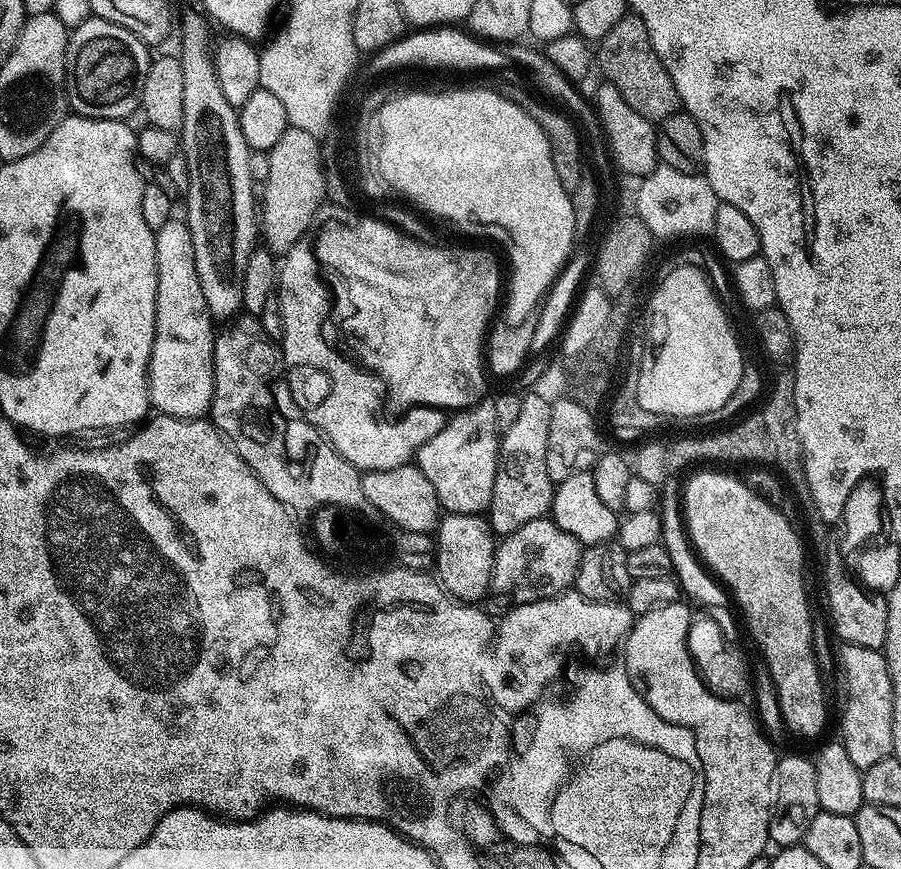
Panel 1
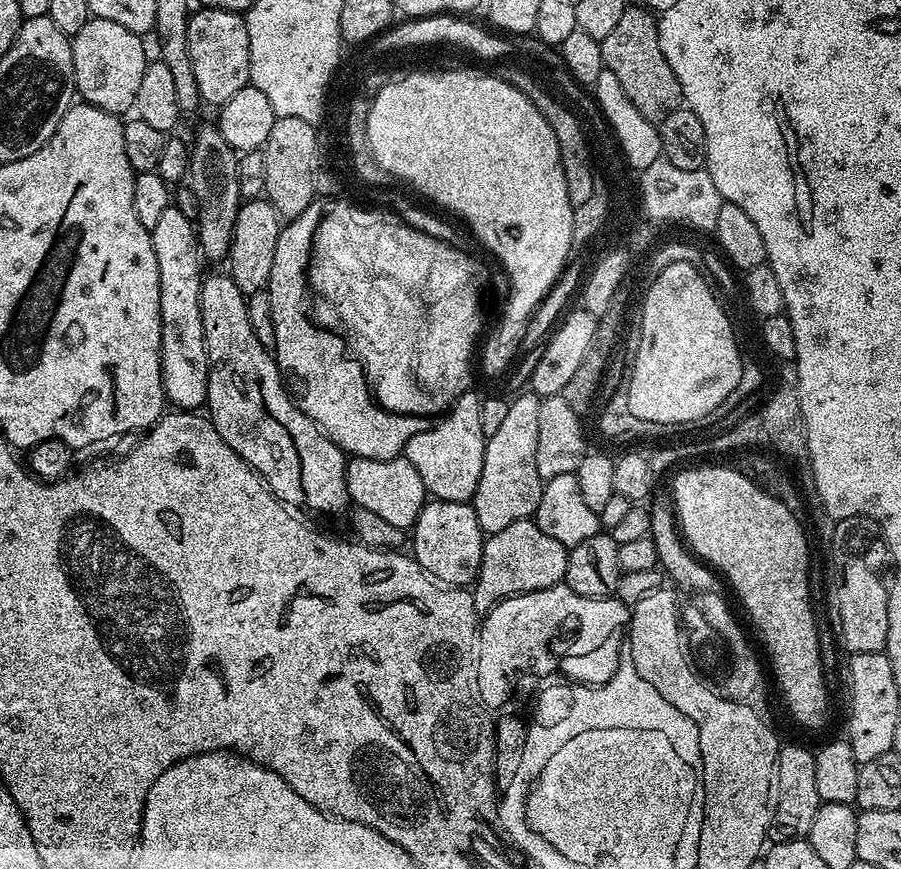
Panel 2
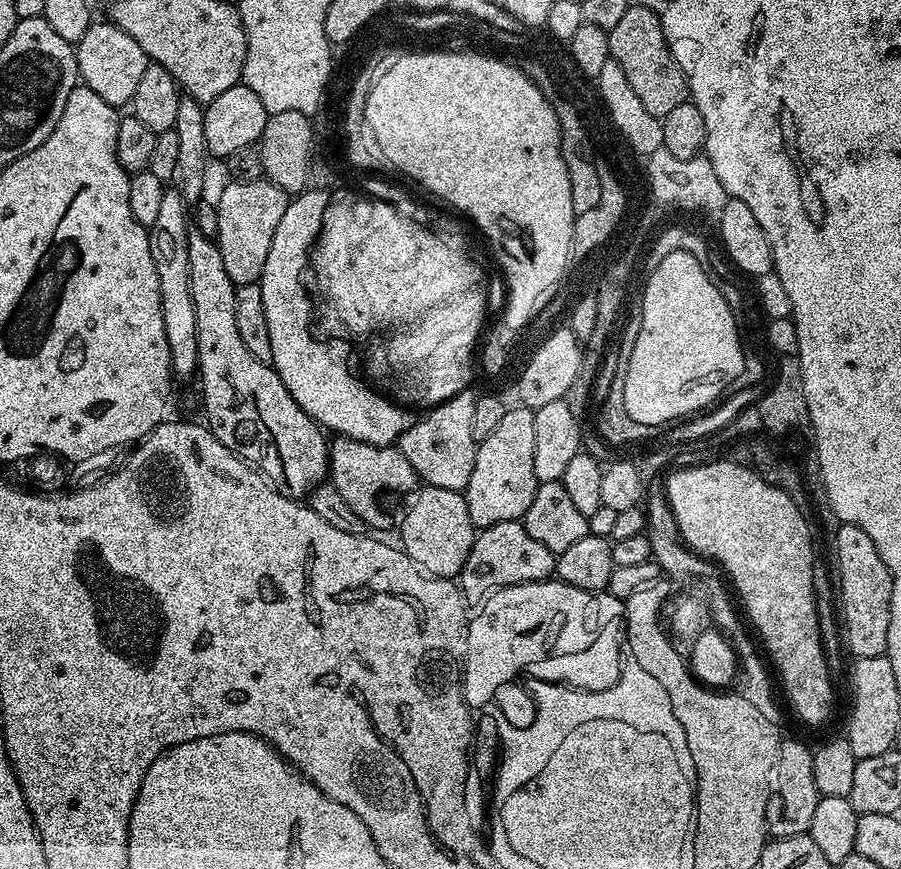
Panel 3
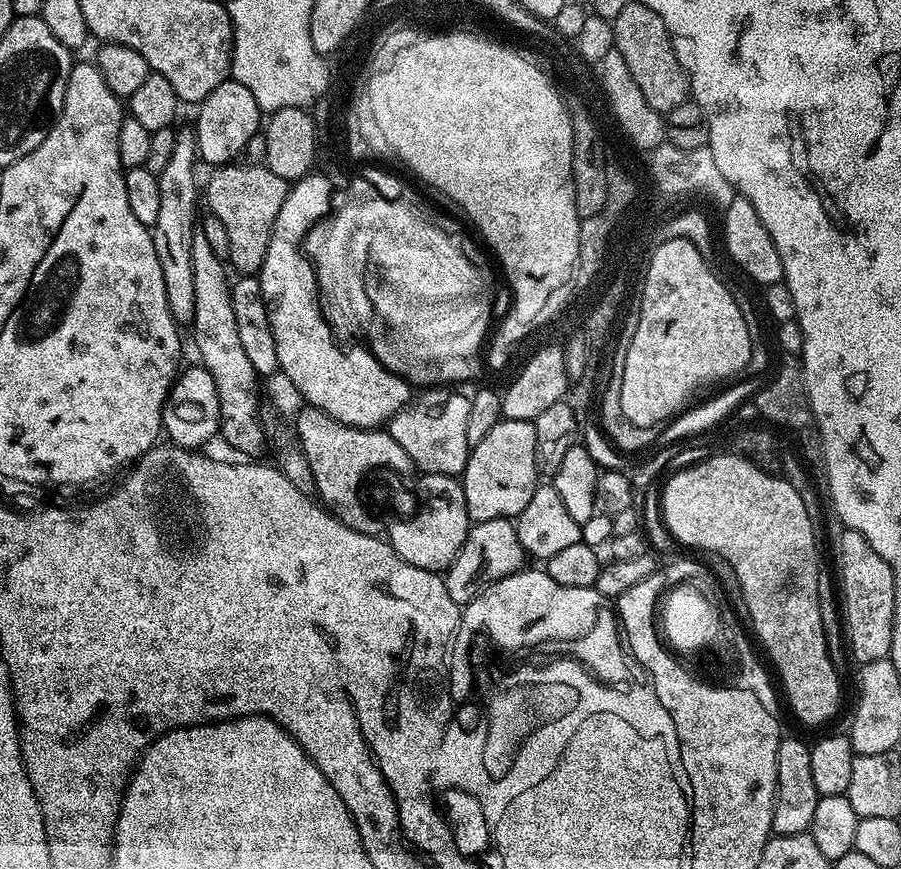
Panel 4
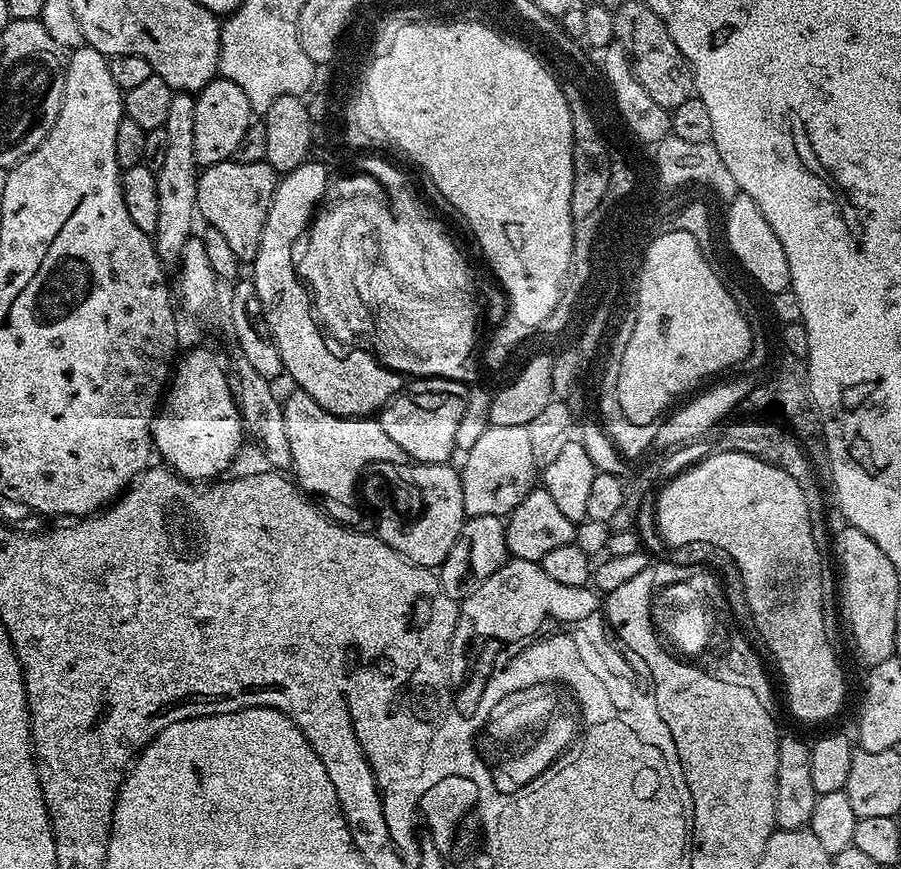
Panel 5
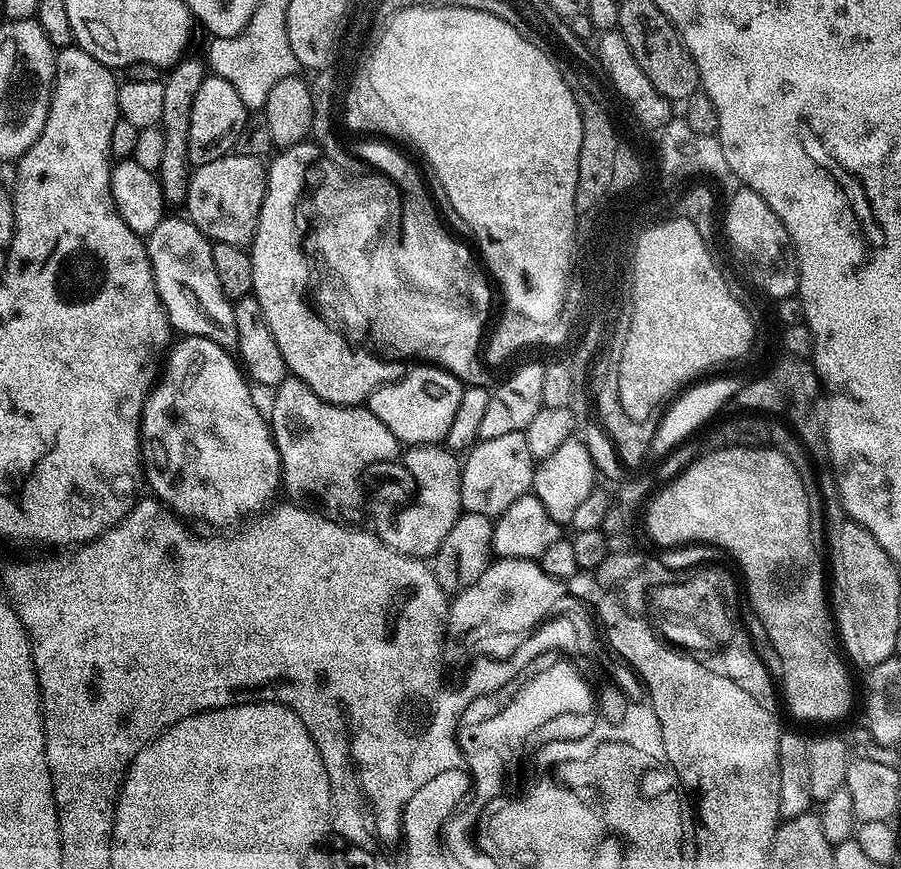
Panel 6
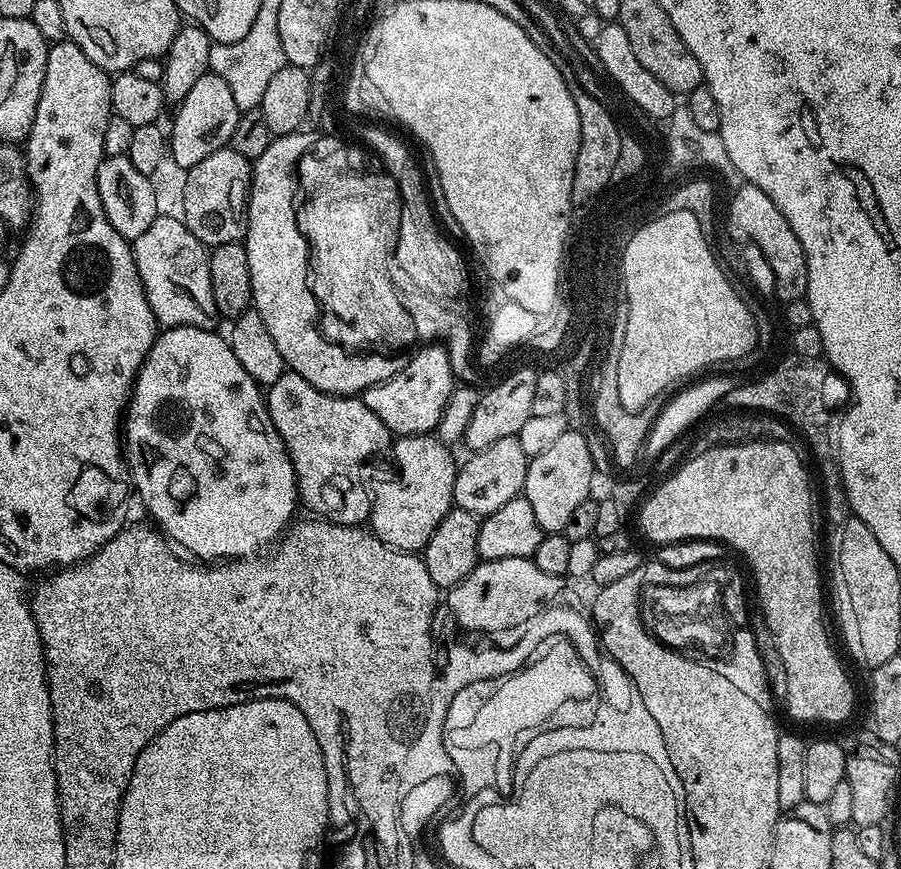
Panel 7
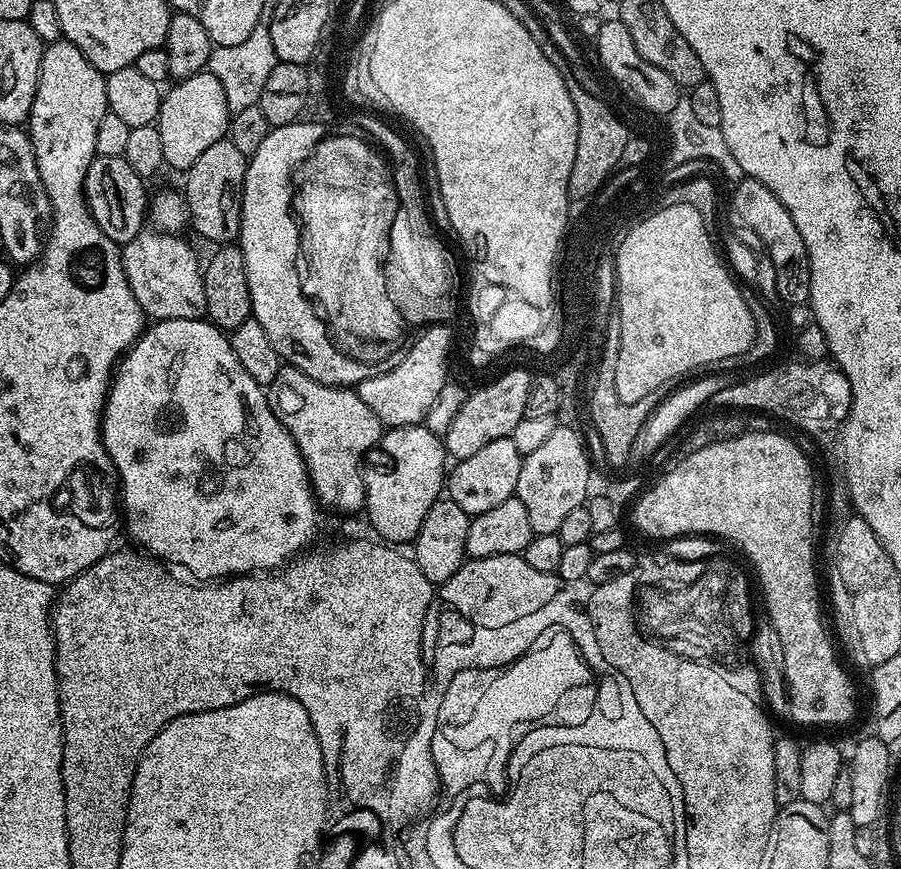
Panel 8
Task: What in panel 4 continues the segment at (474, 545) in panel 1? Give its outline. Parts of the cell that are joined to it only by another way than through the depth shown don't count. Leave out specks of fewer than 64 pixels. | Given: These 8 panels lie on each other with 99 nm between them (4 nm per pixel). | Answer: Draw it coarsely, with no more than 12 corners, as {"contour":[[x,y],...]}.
{"contour":[[424,474],[418,507],[386,539],[410,566],[443,574],[468,537],[464,485]]}

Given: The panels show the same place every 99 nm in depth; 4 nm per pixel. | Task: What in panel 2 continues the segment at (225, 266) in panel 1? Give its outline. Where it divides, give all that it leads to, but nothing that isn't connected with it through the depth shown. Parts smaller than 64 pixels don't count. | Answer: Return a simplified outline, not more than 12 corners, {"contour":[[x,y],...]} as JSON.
{"contour":[[215,123],[190,140],[187,179],[198,200],[201,253],[232,245],[238,153]]}

